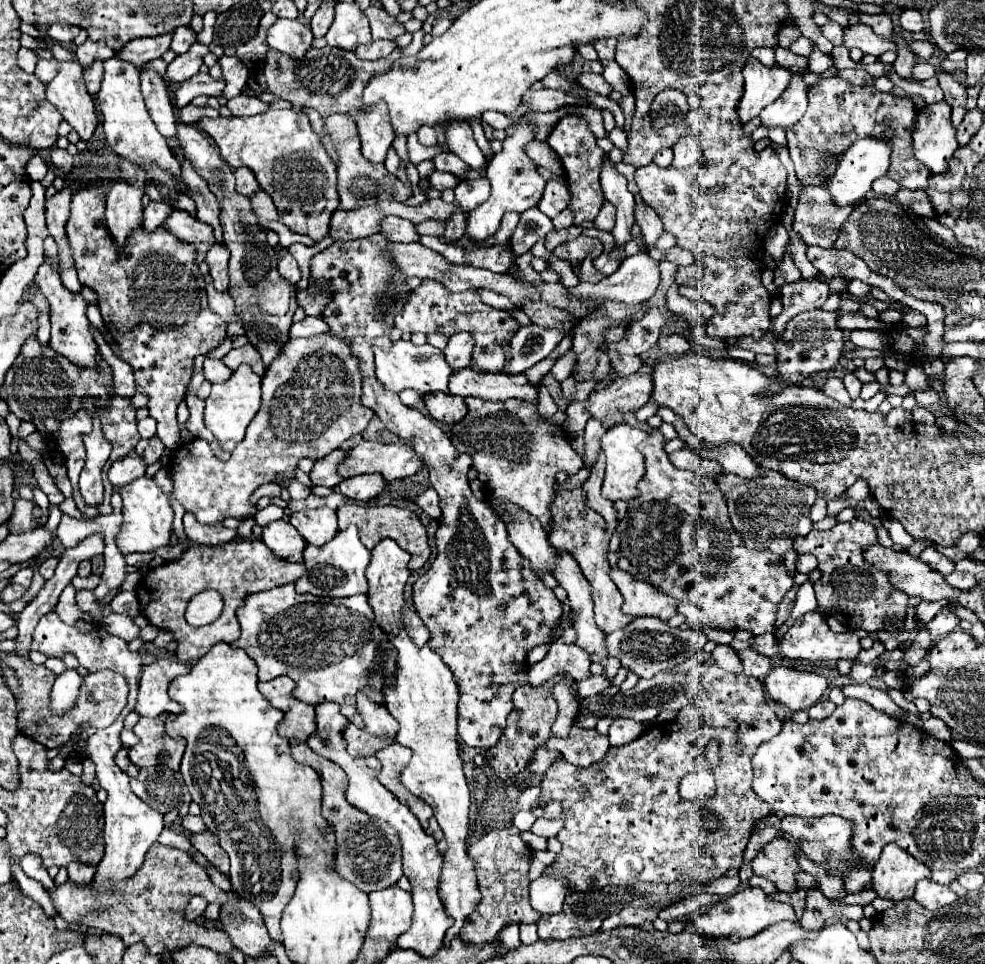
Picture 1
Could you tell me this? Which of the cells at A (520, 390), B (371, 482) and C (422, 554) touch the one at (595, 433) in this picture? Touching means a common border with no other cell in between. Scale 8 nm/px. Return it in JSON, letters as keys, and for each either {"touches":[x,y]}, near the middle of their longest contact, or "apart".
{"A":"apart","B":"apart","C":"apart"}

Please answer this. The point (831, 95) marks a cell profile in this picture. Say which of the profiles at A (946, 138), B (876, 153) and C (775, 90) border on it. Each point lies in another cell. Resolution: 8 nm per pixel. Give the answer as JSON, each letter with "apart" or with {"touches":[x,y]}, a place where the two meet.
{"A":{"touches":[913,150]},"B":{"touches":[877,137]},"C":"apart"}

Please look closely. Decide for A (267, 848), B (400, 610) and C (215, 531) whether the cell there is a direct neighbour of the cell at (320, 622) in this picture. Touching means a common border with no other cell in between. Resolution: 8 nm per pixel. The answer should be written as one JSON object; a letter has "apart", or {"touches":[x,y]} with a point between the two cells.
{"A":{"touches":[250,658]},"B":{"touches":[374,617]},"C":"apart"}

